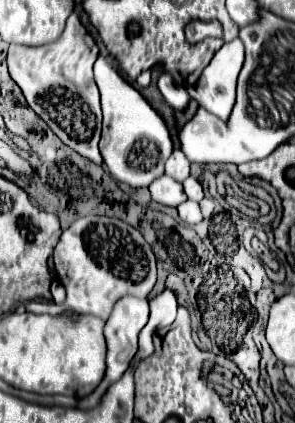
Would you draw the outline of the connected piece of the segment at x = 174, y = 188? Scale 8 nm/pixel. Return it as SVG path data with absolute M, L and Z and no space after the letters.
M159 176L157 180L153 180L149 190L151 190L151 198L163 206L179 206L181 202L187 200L183 192L183 184L179 184L169 176Z

